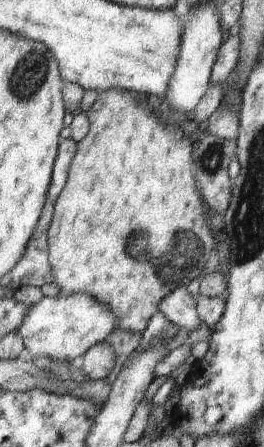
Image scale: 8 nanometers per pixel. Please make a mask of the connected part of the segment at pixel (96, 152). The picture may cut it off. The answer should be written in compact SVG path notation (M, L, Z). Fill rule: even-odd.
M109 89L98 93L95 104L85 112L90 120L90 131L76 147L65 186L57 197L48 230L48 259L54 282L59 286L61 294L69 296L87 293L116 314L116 330L131 330L131 332L141 333L147 328L151 316L158 312L158 304L164 296L167 296L167 293L179 288L179 286L187 287L195 278L200 278L204 272L205 263L209 260L211 250L217 246L212 227L207 224L208 216L202 211L201 203L203 200L194 177L192 143L174 121L168 120L166 121L167 124L163 124L151 108L152 106L149 106L145 99L142 102L137 102L135 91Z

